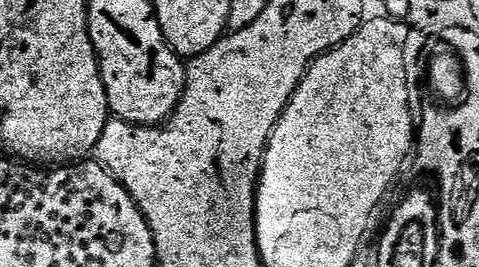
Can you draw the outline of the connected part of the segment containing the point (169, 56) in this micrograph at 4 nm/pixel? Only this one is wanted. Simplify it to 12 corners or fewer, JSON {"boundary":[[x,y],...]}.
{"boundary":[[97,47],[111,114],[157,126],[176,110],[187,68],[156,47]]}

